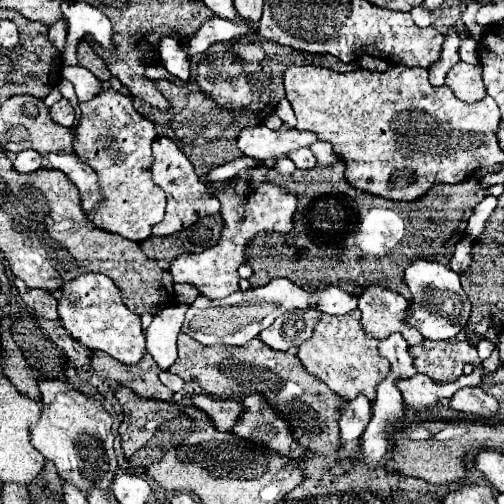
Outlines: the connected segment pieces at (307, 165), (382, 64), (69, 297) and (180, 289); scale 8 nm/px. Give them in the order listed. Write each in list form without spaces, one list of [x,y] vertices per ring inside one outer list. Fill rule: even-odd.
[[[300,148],[296,152],[290,152],[288,158],[294,160],[296,168],[300,168],[300,170],[310,170],[310,168],[316,166],[316,158],[314,158],[314,154],[312,154],[310,148]]]
[[[364,54],[364,56],[360,58],[360,68],[364,68],[364,70],[378,70],[378,72],[384,72],[384,70],[390,68],[390,64],[388,64],[386,60],[382,60],[382,58]]]
[[[80,274],[64,282],[58,298],[58,316],[66,332],[90,350],[102,350],[122,364],[136,364],[146,354],[146,340],[140,326],[140,316],[124,306],[118,286],[104,274]]]
[[[175,283],[174,294],[176,300],[185,305],[190,305],[198,297],[198,290],[190,284]]]

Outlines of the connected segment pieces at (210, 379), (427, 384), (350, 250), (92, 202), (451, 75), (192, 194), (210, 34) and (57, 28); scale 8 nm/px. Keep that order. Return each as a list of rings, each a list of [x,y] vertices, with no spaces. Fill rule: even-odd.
[[[188,334],[178,336],[178,360],[170,366],[170,372],[184,382],[196,380],[206,394],[224,400],[240,400],[248,394],[262,396],[278,416],[282,416],[294,440],[302,448],[306,458],[312,456],[338,456],[340,442],[340,414],[348,404],[342,396],[332,392],[320,378],[312,376],[298,356],[290,352],[278,352],[268,348],[262,340],[254,338],[246,346],[204,346],[192,340]]]
[[[474,370],[468,376],[460,376],[458,380],[450,382],[450,384],[436,384],[432,378],[424,376],[424,374],[416,374],[410,380],[400,380],[400,392],[404,396],[404,402],[408,408],[412,408],[416,414],[422,414],[430,408],[434,408],[438,404],[440,398],[454,394],[460,388],[466,388],[470,384],[480,386],[482,382],[482,374],[478,370]]]
[[[344,176],[340,180],[320,182],[314,194],[300,194],[294,212],[298,228],[288,234],[262,232],[250,242],[246,248],[248,266],[254,270],[250,284],[258,288],[280,276],[304,290],[314,292],[336,286],[352,296],[360,296],[364,286],[378,284],[412,300],[404,284],[404,268],[408,262],[416,258],[450,260],[456,242],[460,242],[466,232],[472,208],[484,200],[486,192],[488,188],[484,188],[476,176],[470,176],[458,184],[434,184],[430,192],[418,200],[396,204],[354,190],[350,184],[344,184]],[[306,242],[318,242],[320,246],[306,246]]]
[[[50,153],[47,155],[47,159],[52,168],[66,172],[66,176],[78,186],[84,210],[92,210],[102,200],[102,196],[98,192],[98,184],[96,184],[96,174],[92,170],[88,170],[88,166],[84,166],[84,162],[80,158],[76,158],[76,154]]]
[[[460,60],[448,70],[446,86],[452,88],[452,92],[464,102],[480,100],[480,96],[486,94],[486,88],[482,82],[482,66]]]
[[[158,136],[158,138],[152,142],[152,148],[154,148],[152,176],[154,176],[154,182],[156,182],[160,188],[164,188],[166,200],[168,200],[164,220],[152,228],[152,234],[154,234],[154,236],[168,236],[168,234],[180,232],[180,230],[192,226],[196,220],[220,212],[220,202],[218,202],[218,198],[216,198],[214,194],[210,194],[208,184],[204,184],[204,182],[196,176],[192,162],[184,156],[184,152],[176,146],[176,142],[172,142],[172,140],[166,138],[166,136]]]
[[[210,18],[204,22],[204,26],[196,32],[194,38],[188,40],[188,46],[186,46],[186,52],[190,56],[194,54],[200,54],[204,52],[206,48],[210,48],[214,42],[222,42],[222,40],[234,40],[238,36],[244,36],[244,34],[256,34],[256,26],[244,18],[232,22],[232,20],[226,20],[226,18]]]
[[[56,22],[54,26],[50,26],[50,32],[48,32],[48,38],[50,42],[54,44],[54,48],[64,54],[64,48],[66,48],[66,26],[62,22]]]

